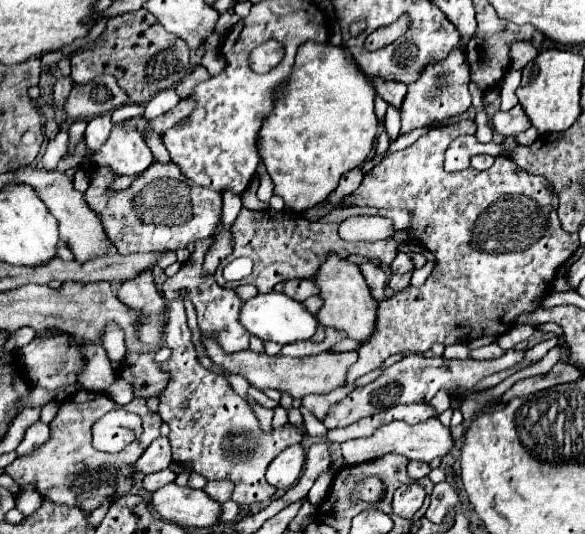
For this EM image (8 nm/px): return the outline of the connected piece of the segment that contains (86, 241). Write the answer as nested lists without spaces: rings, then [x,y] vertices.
[[[20,167],[16,173],[16,183],[32,185],[38,193],[38,197],[44,201],[48,211],[58,219],[58,231],[60,241],[68,245],[68,249],[74,253],[76,261],[90,261],[96,257],[104,257],[110,253],[110,239],[102,227],[100,217],[90,209],[90,205],[84,199],[84,193],[76,191],[72,181],[60,173],[60,171],[46,171],[46,169],[32,169],[32,167]]]

